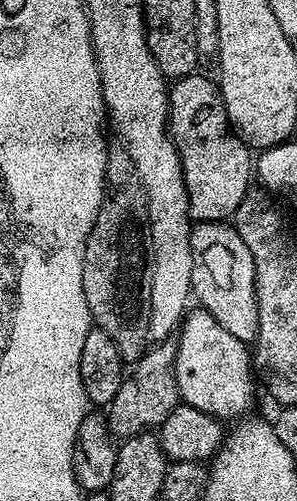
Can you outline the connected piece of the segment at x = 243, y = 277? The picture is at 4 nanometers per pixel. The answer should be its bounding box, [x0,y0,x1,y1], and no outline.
[191,221,259,343]

